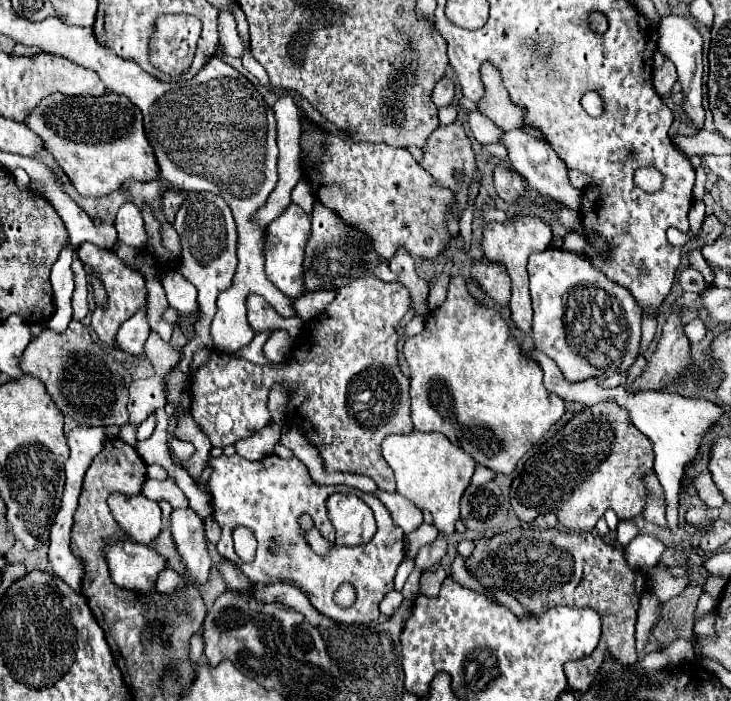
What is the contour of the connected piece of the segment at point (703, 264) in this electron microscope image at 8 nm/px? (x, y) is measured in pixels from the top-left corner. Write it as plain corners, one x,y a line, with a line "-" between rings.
689,250
688,260
693,268
696,268
704,276
709,287
713,286
713,274
700,250

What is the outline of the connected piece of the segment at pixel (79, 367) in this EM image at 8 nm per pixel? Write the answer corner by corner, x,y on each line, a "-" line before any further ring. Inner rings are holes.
72,320
64,334
56,334
48,328
42,330
42,334
28,344
20,366
26,374
42,380
42,384
46,386
48,394
52,396
56,406
62,410
62,414
72,416
78,424
82,426
124,426
128,424
126,404
128,404
128,386
130,386
132,376
122,364
118,364
92,340
88,328
82,322

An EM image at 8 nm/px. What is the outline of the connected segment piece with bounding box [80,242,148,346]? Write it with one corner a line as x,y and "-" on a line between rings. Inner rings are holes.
84,242
80,246
80,260
100,274
100,280
104,282
104,288
108,292
108,304
104,308
96,308
94,314
92,314
92,328
94,328
94,332
98,334
98,338
104,346
116,346
116,332
120,330
120,326
130,316
134,316
140,308
146,306
146,294
148,294
146,292
146,282
138,272
126,268
122,264
122,260
112,250
100,248
92,242

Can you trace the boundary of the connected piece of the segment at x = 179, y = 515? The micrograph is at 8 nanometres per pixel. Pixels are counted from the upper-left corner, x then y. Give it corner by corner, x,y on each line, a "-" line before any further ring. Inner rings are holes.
190,506
174,508
170,514
170,526
172,526
176,548
186,564
186,570
190,576
194,576
194,582
188,580
186,576
182,588
204,584
212,566
208,554
208,542
204,536
204,520

